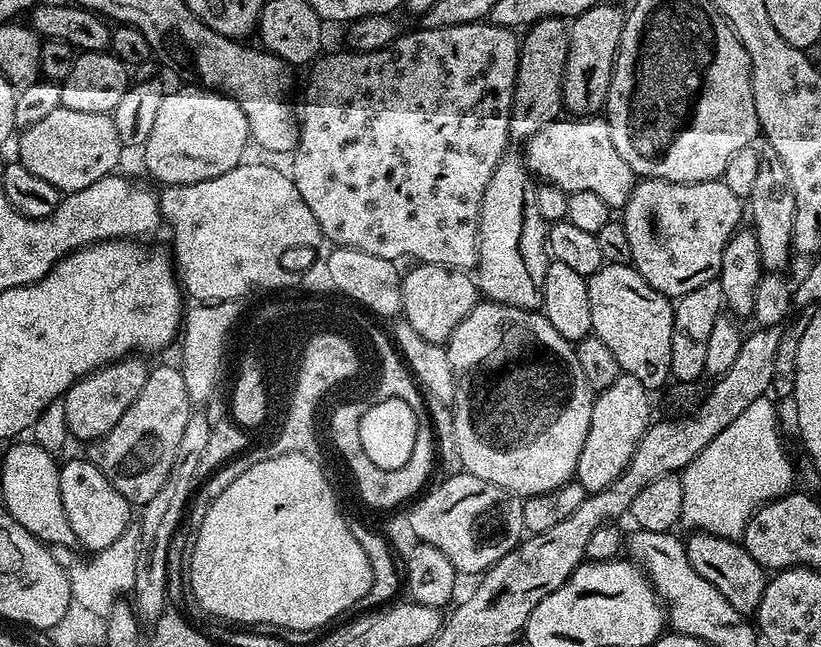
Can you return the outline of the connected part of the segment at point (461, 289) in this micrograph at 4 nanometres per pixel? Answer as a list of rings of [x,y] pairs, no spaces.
[[[421,264],[412,266],[409,272],[403,273],[400,285],[402,286],[402,316],[407,324],[414,326],[426,342],[447,345],[452,337],[452,331],[470,314],[470,310],[478,303],[478,285],[471,275],[462,268],[447,268],[441,264]]]

